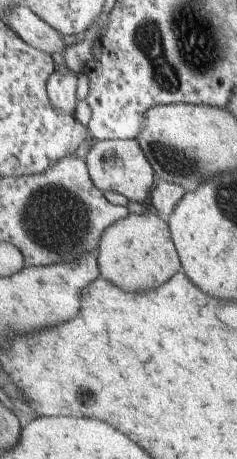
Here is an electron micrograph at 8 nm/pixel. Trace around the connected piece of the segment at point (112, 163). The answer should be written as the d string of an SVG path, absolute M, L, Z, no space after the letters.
M137 139L91 141L85 159L90 168L91 178L102 191L118 192L129 201L143 203L153 190L156 172L145 156L143 149L139 146Z

